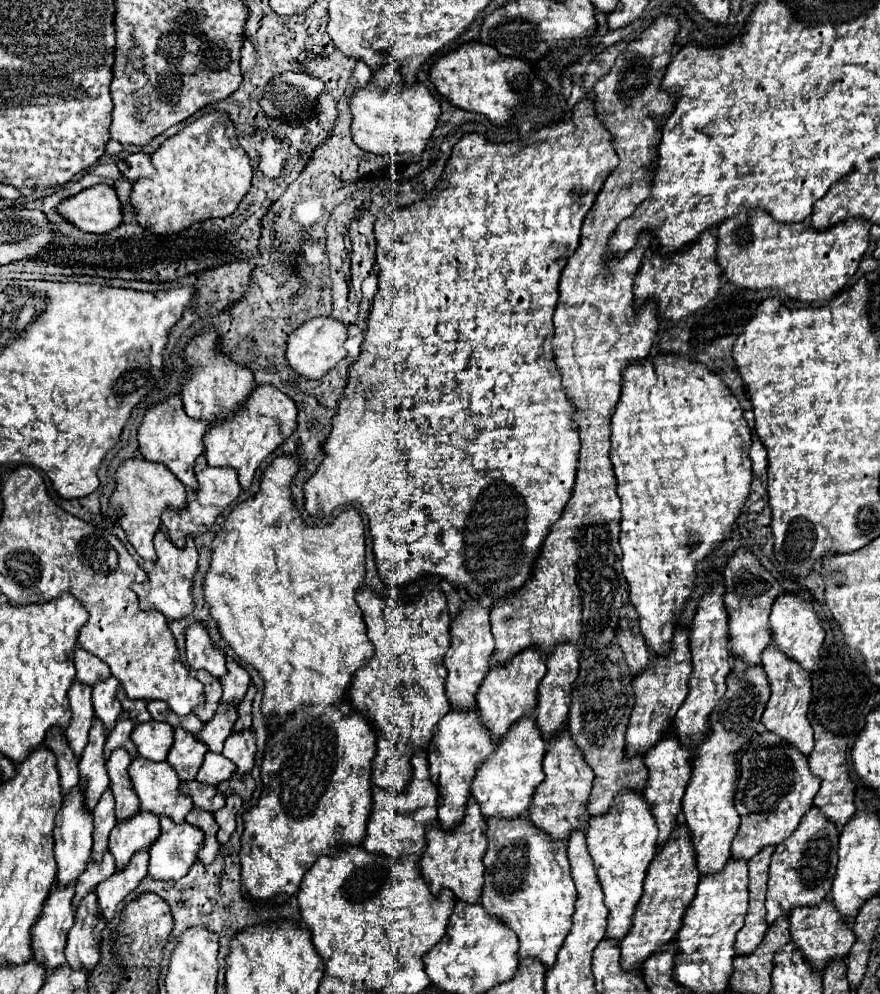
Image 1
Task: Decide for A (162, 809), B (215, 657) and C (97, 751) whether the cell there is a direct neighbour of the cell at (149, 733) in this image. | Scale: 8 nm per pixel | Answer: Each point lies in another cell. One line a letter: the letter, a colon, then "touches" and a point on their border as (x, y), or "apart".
A: touches (150, 759)
B: apart
C: apart

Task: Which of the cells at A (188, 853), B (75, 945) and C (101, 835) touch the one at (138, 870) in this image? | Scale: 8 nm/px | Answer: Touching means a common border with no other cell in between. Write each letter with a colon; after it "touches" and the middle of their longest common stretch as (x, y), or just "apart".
A: touches (148, 861)
B: touches (99, 906)
C: apart

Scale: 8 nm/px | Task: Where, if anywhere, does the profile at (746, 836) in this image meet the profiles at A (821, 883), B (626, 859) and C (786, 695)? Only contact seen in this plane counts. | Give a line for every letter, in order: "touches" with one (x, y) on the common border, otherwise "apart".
A: touches (797, 826)
B: apart
C: touches (785, 741)

